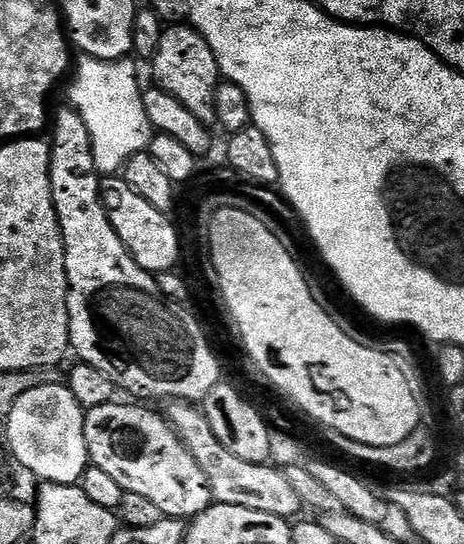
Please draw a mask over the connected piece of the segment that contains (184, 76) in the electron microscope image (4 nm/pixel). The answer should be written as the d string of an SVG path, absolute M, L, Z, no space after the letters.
M174 24L163 29L160 44L152 59L154 78L164 92L168 92L196 120L207 124L214 122L214 93L220 81L220 58L215 47L203 40L202 35L189 25Z

